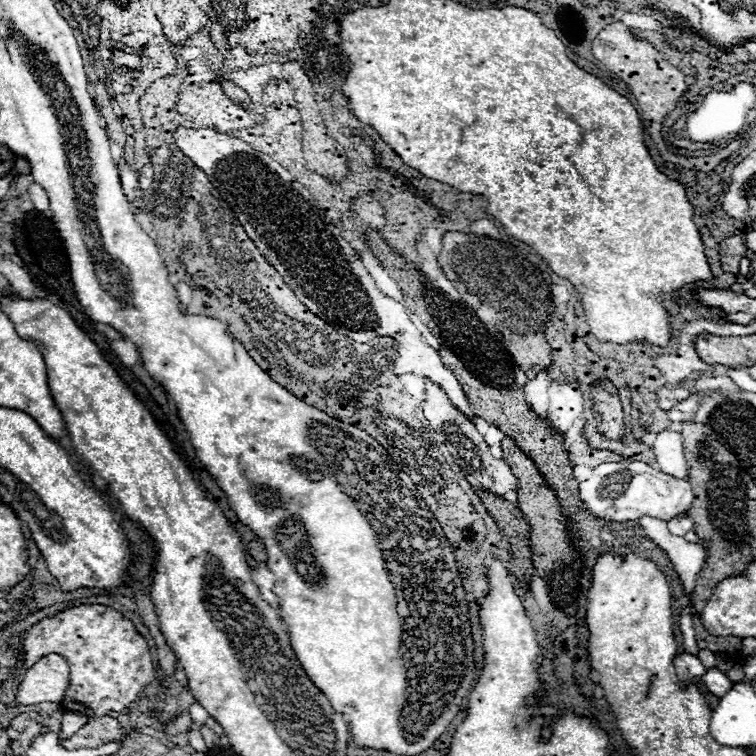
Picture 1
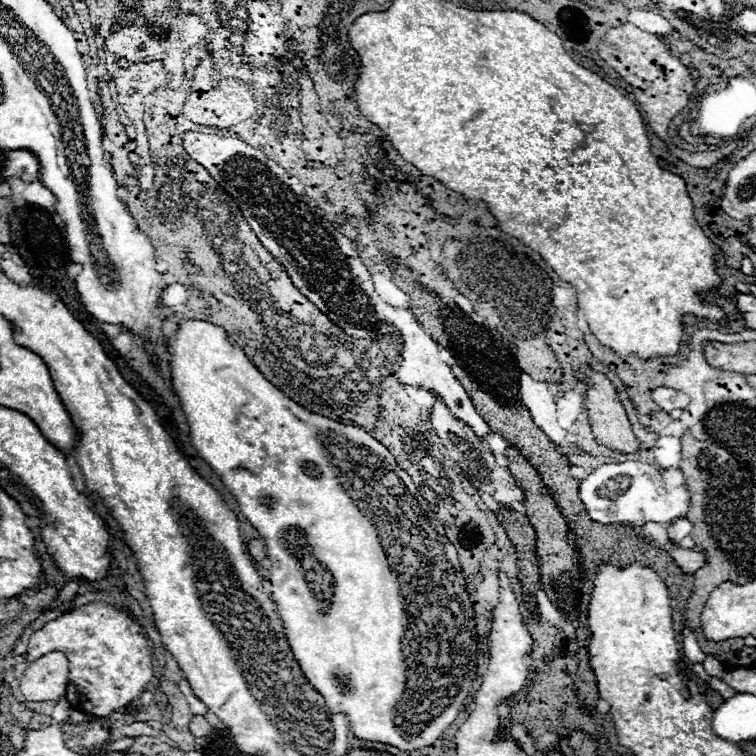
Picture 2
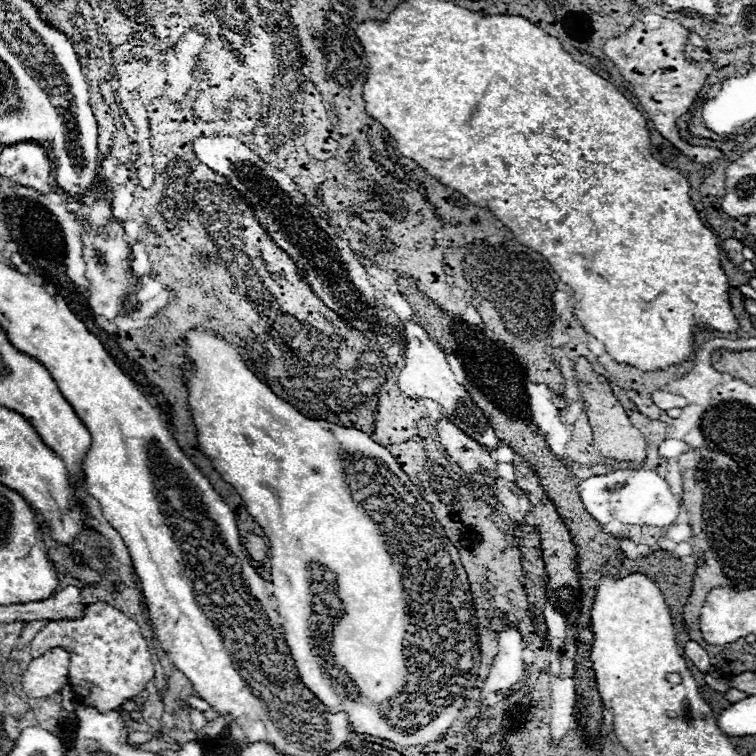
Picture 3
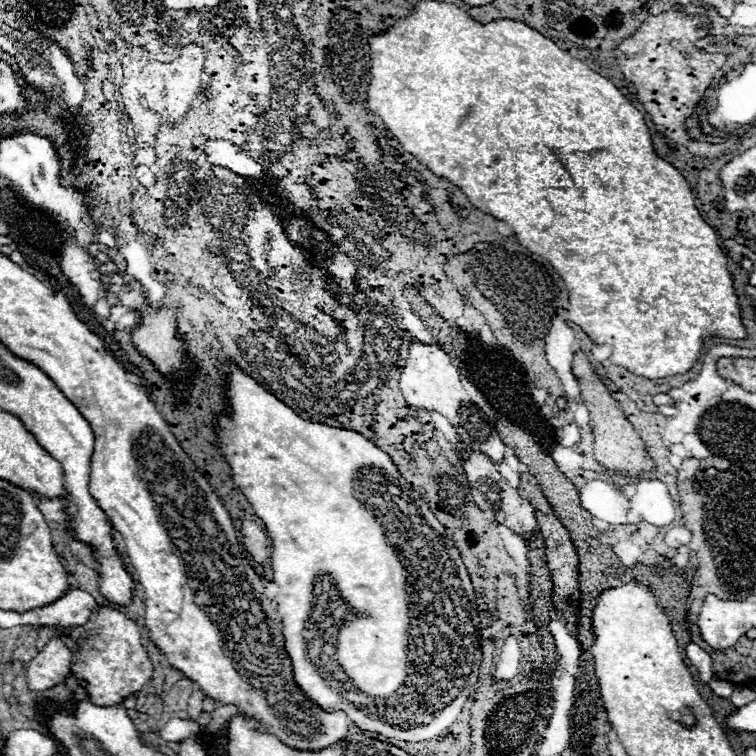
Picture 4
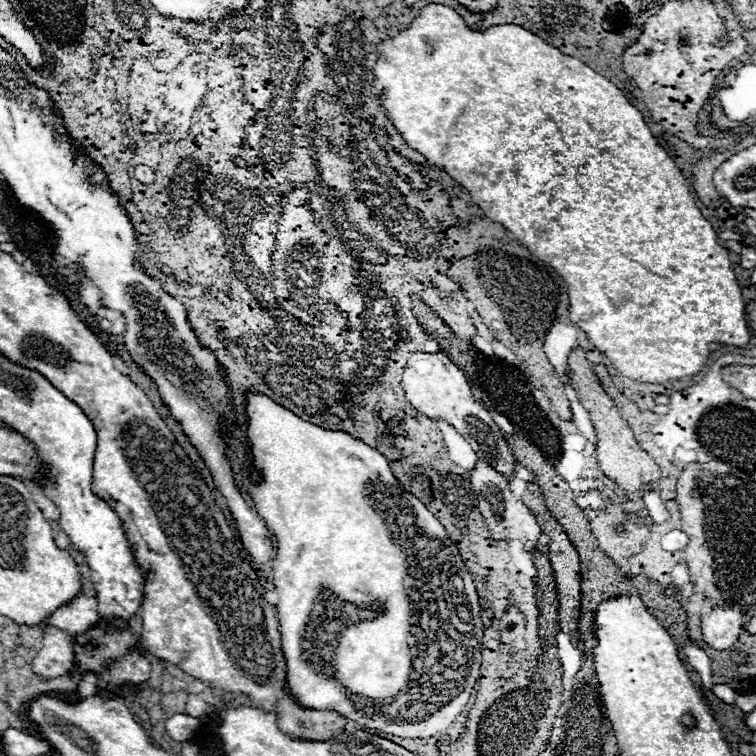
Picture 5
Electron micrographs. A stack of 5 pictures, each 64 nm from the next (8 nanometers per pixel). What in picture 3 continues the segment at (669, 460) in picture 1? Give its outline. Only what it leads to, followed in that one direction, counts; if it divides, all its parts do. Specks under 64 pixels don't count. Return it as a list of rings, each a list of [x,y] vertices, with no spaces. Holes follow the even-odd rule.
[[[666,440],[662,446],[660,446],[660,456],[662,458],[678,458],[682,456],[684,452],[688,450],[688,446],[680,440]]]

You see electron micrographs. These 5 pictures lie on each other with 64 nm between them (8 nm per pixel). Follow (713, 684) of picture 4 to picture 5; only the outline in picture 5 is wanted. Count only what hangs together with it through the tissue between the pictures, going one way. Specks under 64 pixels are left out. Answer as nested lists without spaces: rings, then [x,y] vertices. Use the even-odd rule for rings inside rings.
[[[717,684],[712,689],[714,695],[727,704],[735,705],[736,691],[730,690],[728,685]]]

